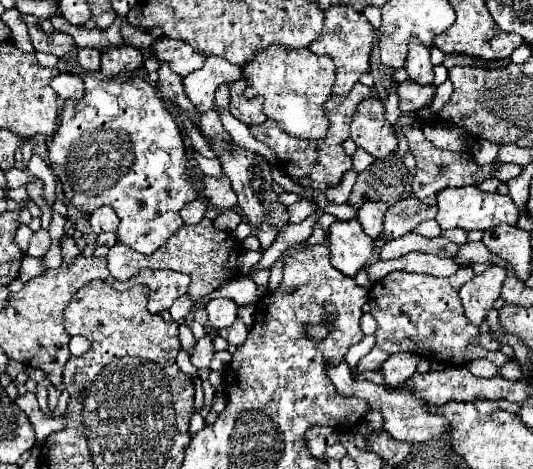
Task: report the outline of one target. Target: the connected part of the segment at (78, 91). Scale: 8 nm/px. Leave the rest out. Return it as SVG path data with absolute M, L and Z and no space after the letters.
M60 73L58 77L54 77L50 81L50 87L64 101L68 101L68 99L78 101L84 95L84 83L82 83L82 79L78 75L72 75L72 73Z

